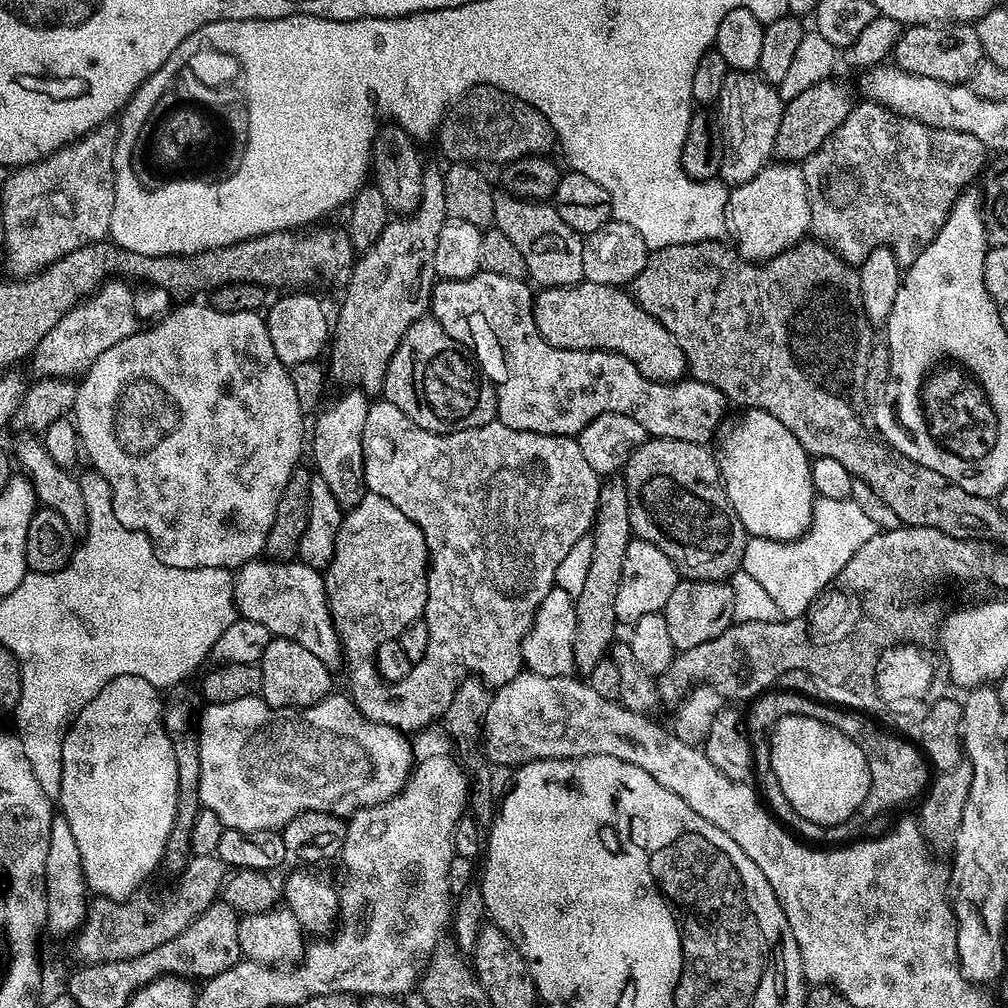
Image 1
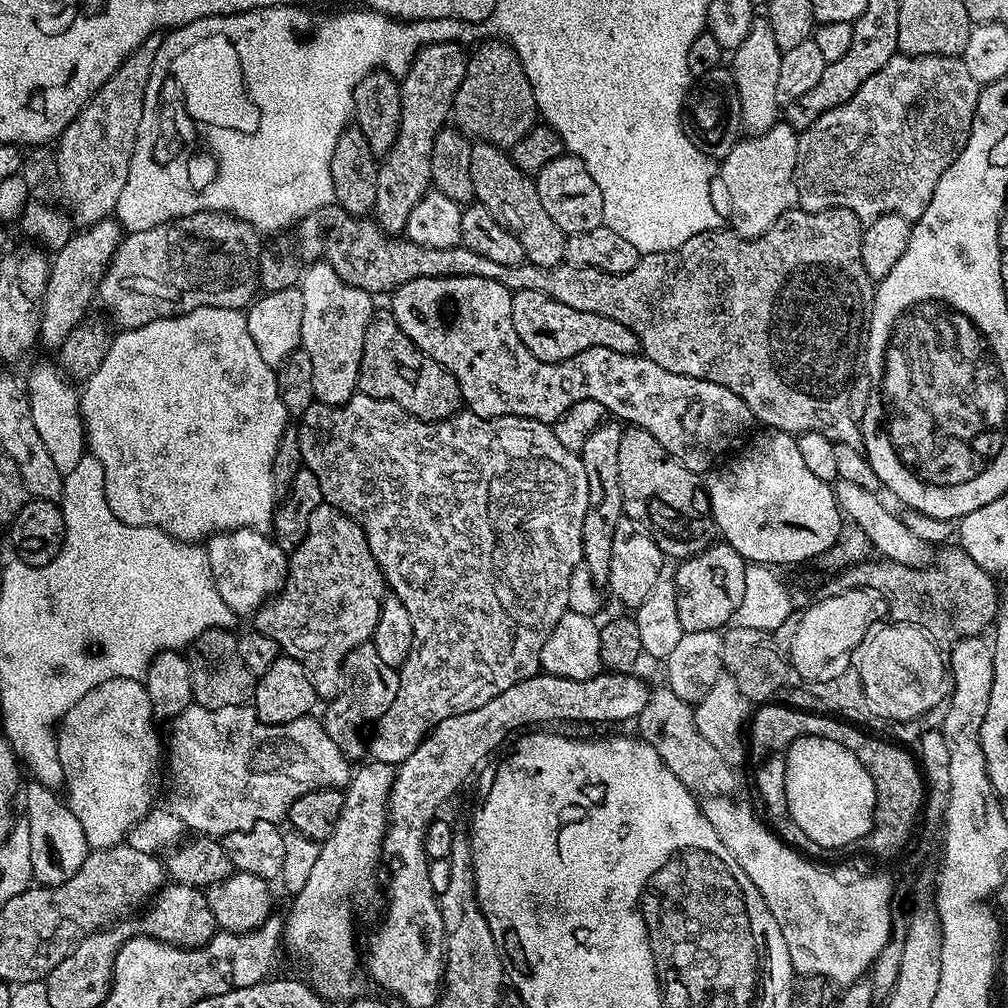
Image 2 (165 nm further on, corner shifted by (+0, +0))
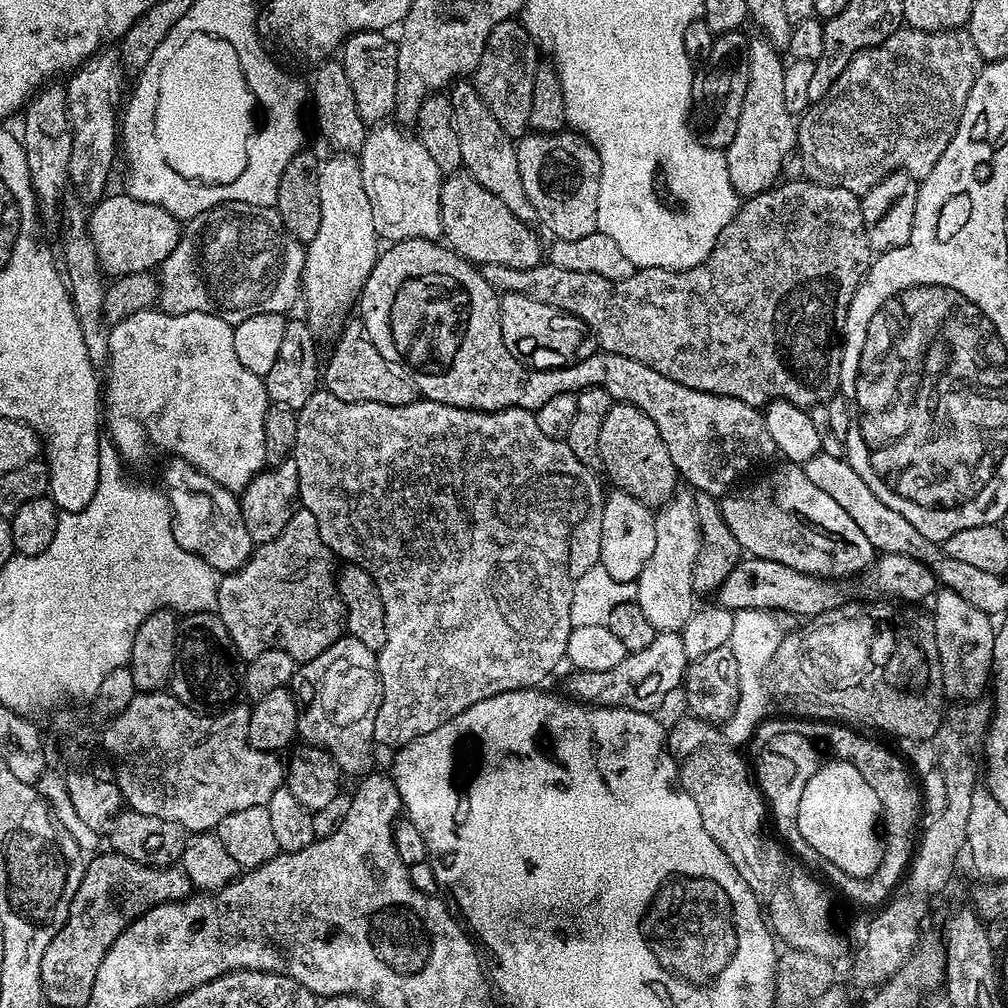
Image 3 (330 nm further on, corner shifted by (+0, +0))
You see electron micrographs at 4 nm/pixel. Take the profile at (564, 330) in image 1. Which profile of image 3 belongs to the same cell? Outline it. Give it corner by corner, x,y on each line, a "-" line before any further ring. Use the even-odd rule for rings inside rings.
506,292
500,296
500,321
506,350
510,350
510,354
514,354
514,358
528,368
564,368
578,360
585,360
598,350
596,338
582,318
546,302
538,302
526,294

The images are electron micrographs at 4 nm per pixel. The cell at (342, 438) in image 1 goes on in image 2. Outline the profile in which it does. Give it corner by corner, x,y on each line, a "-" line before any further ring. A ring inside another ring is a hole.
323,262
309,263
303,269
298,286
302,290
300,348
310,354
316,400
322,404
345,404
358,392
356,383
362,362
364,331
374,315
373,293
342,282
332,267

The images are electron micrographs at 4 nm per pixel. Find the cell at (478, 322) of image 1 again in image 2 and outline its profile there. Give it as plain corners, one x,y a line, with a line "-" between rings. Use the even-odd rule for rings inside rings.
414,278
414,282
406,282
401,288
395,289
391,293
390,299
392,299
392,305
390,305
392,317
398,322
402,334
406,334
406,338
410,338
410,342
414,342
414,346
418,346
418,350
422,350
430,358
434,358
434,362
438,362
455,378
460,387
463,407
467,411
473,412
475,416
521,416
531,420
540,420
542,423
552,426
555,425
558,417
566,414
566,410
570,410
570,406
574,406
574,402
593,400
604,408
605,413
611,414
625,425
641,428
654,434
654,438
658,438
660,445
677,462
697,474
707,473
717,467
718,461
725,455
723,452
727,448
733,447
732,449
735,449
737,447
736,440
743,441
745,439
743,436
751,430
752,424
754,425
753,414
746,406
746,402
742,402
742,398
738,398
738,394
730,394
730,390
726,390
726,386
718,386
714,382
706,382
698,378
686,378
682,374
670,374
670,370
662,370
662,366
658,366
658,362
648,359
643,354
631,356
630,354
618,354
618,350
591,348
590,350
582,350
582,354
574,354
574,358
566,358
553,364
534,358
534,354
530,354
530,350
526,350
526,346
522,346
522,338
518,338
518,330
514,330
514,318
510,314
512,292
506,286
502,286
502,282
494,282
490,278

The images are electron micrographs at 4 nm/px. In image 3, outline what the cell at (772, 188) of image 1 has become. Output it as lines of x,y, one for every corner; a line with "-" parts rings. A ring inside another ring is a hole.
760,34
749,39
748,57
750,74
746,98
742,98
742,114
738,114
738,134
734,134
734,142
730,142
730,146
723,149
726,168
730,170
730,182
734,182
734,190
744,198
766,191
781,179
789,159
787,156
791,152
793,155
796,148
798,127
797,117
792,116
790,110
786,110
782,90
782,81
786,78
785,57

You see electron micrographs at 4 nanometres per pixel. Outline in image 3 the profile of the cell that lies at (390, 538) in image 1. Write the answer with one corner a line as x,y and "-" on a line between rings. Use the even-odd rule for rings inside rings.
300,506
293,512
286,526
282,526
282,532
276,538
255,545
252,556
242,567
219,577
214,611
226,626
232,644
241,657
251,658
262,654
262,650
281,648
297,662
313,660
322,654
322,650
345,635
344,603
336,589
337,577
334,568
332,572
332,560
334,554
318,534
318,522
314,522
314,514

